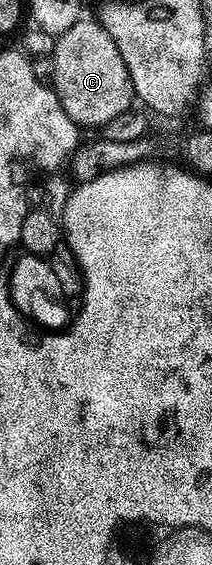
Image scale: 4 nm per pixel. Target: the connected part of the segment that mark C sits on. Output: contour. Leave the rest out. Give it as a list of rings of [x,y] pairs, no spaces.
[[[87,21],[73,24],[69,32],[56,37],[55,50],[49,55],[53,60],[50,85],[76,126],[102,128],[115,116],[121,116],[121,112],[132,109],[135,89],[129,80],[129,68],[125,68],[125,60],[121,60],[121,52],[113,44],[113,36],[109,36],[102,21]]]

